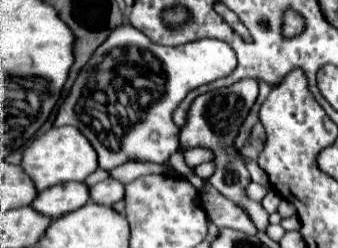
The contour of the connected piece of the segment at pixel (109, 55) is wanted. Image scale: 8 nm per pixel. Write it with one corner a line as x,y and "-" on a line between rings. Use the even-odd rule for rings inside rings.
120,25
110,37
94,51
88,65
80,71
76,83
70,89
70,95
60,105
54,125
74,125
82,135
92,143
98,153
98,163
102,169
110,171
126,161
152,161
166,163
174,151
180,149
180,129
172,121
176,105
196,87
206,85
208,81
226,77
228,71
236,67
234,51
216,39
200,39
196,43
186,43
180,47
164,47
152,43
142,31

